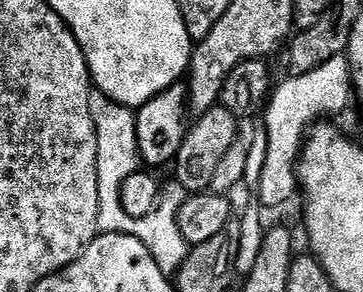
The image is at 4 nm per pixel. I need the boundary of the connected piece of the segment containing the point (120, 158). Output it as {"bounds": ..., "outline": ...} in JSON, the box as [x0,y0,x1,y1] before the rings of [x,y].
{"bounds":[91,90,189,276],"outline":[[[98,90],[91,94],[91,113],[97,134],[97,194],[99,195],[99,232],[125,233],[137,237],[139,241],[153,254],[154,261],[163,273],[168,276],[178,273],[187,257],[189,246],[181,235],[181,230],[174,222],[153,224],[151,220],[134,219],[121,210],[119,195],[121,182],[129,178],[129,174],[140,171],[141,161],[137,150],[137,126],[135,112],[124,104],[110,100],[104,92]]]}

